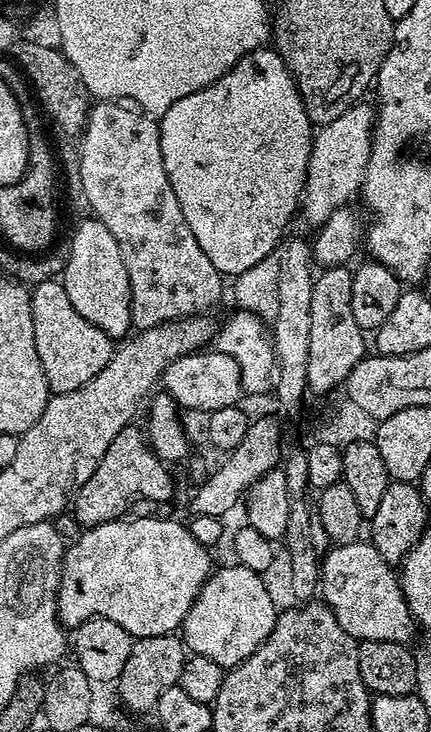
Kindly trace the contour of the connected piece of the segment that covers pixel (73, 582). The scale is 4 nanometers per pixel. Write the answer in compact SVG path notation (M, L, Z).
M140 516L137 520L128 519L121 518L105 524L92 524L73 544L71 541L67 545L64 562L60 565L60 592L56 595L58 615L61 621L68 626L81 624L82 621L89 620L92 616L101 616L102 618L110 618L110 622L118 622L118 626L122 626L122 630L126 630L133 638L167 636L175 633L183 625L188 616L188 607L195 602L201 586L213 571L214 563L212 564L211 558L208 557L209 549L202 543L201 537L193 535L188 526L180 525L176 520L155 520L152 516Z

